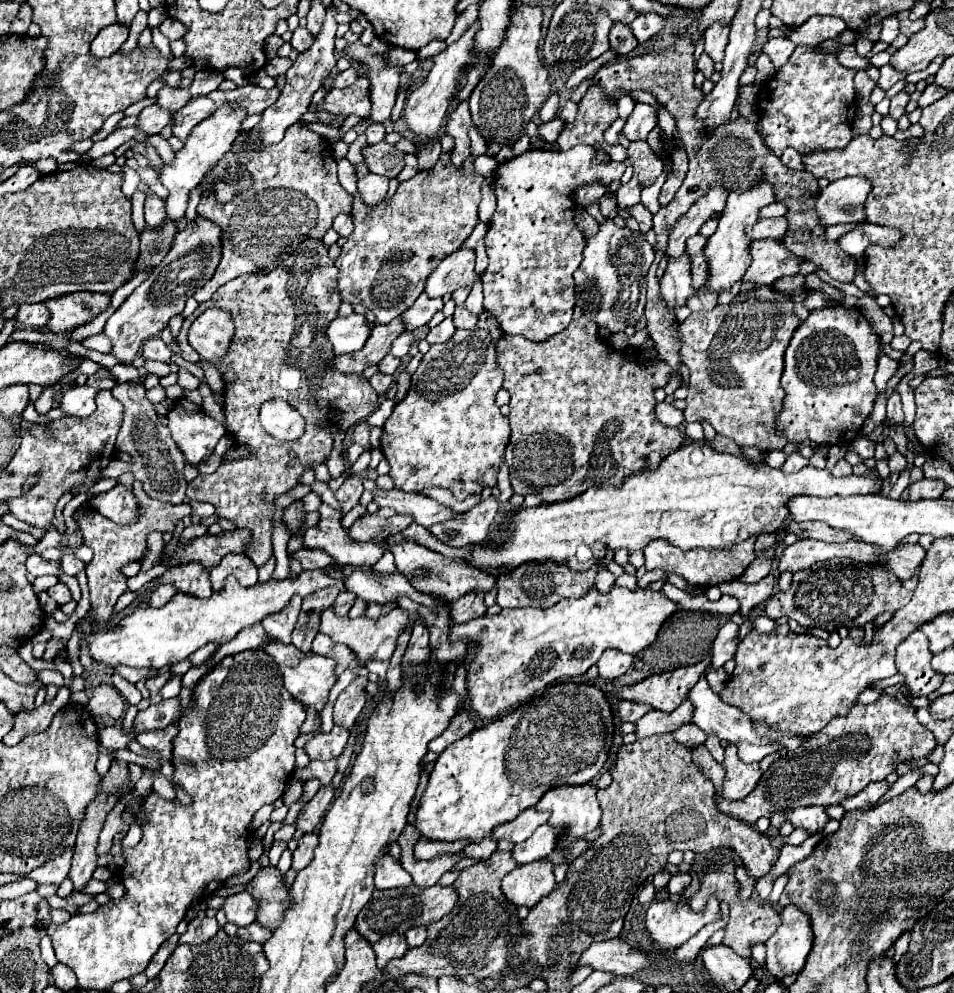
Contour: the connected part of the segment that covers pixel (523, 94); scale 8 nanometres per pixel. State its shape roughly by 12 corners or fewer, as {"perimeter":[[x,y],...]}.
{"perimeter":[[516,4],[468,100],[488,156],[526,134],[550,96],[542,10]]}

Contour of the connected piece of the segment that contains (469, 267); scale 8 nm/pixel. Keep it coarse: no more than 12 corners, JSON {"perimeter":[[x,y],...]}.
{"perimeter":[[456,250],[426,278],[430,298],[474,286],[474,252]]}

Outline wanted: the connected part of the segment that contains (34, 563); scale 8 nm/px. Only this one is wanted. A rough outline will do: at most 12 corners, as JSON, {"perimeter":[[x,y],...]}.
{"perimeter":[[30,554],[26,570],[34,576],[58,576],[60,562]]}

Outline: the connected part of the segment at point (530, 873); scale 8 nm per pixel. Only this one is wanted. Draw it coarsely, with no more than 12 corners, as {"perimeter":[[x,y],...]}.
{"perimeter":[[546,858],[516,866],[502,892],[516,906],[532,908],[556,886]]}

